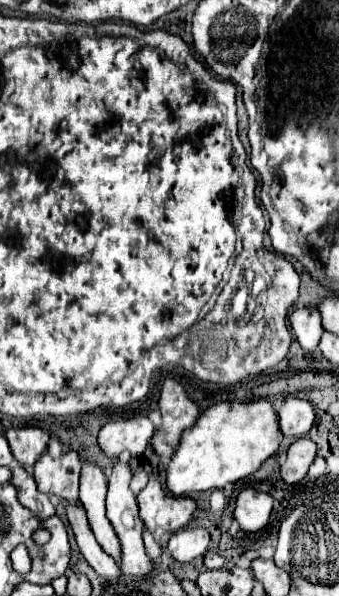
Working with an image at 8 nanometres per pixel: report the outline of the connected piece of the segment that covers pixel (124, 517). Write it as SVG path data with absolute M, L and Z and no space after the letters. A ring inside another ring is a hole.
M116 461L112 467L112 473L108 477L108 499L106 499L108 519L110 519L112 527L116 529L116 535L120 537L120 543L122 543L122 561L120 561L122 573L140 577L140 579L152 579L154 561L144 551L144 543L142 543L144 523L138 515L138 503L136 503L136 495L130 489L130 479L132 479L132 471L130 471L128 461Z

